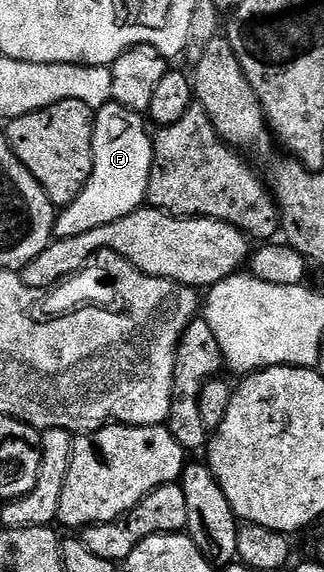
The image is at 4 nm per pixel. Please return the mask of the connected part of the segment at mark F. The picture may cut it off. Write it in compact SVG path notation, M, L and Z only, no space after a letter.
M112 101L106 107L96 108L93 121L93 168L91 169L91 177L87 181L87 185L83 185L79 197L75 197L75 201L71 201L66 207L60 208L57 224L53 226L53 233L56 238L66 239L67 237L79 237L79 233L91 233L91 229L111 225L146 206L145 194L153 164L154 136L151 131L149 135L144 122L146 123L146 120L138 112Z

